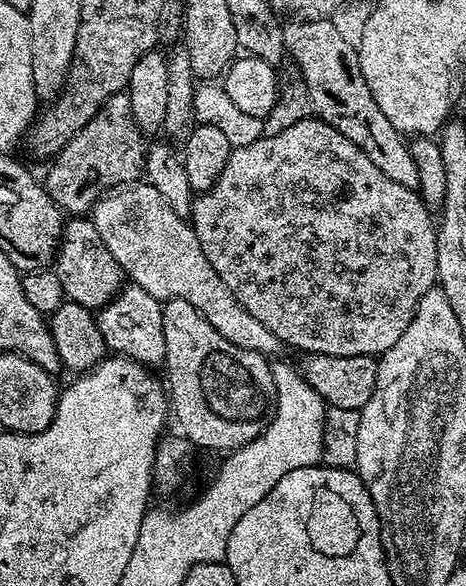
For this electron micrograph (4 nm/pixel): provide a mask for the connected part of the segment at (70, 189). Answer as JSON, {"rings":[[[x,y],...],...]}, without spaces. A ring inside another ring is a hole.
{"rings":[[[126,92],[114,94],[101,107],[97,116],[73,136],[50,159],[45,177],[47,195],[67,216],[87,216],[95,203],[112,188],[118,187],[126,174],[142,175],[145,170],[145,136],[133,120],[133,104],[129,104]]]}

